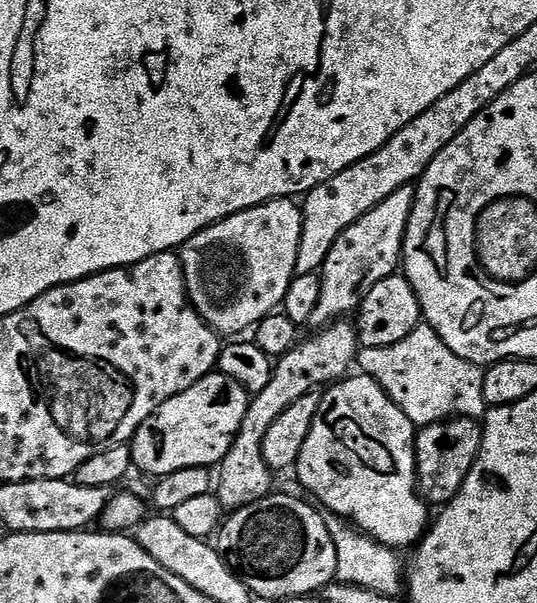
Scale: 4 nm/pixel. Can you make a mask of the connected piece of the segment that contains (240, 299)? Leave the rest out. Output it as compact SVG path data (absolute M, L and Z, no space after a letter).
M292 199L267 201L241 213L230 215L202 231L198 231L181 245L178 256L184 268L184 282L188 288L188 299L196 308L197 315L221 335L244 335L260 324L277 307L283 306L284 296L296 276L296 260L302 239L304 214L301 206Z

